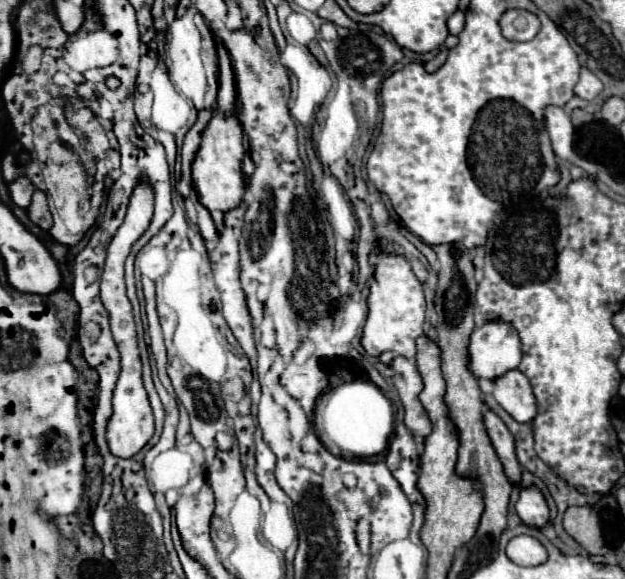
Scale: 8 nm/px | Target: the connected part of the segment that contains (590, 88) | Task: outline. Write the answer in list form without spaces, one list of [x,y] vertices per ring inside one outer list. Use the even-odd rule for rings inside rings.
[[[581,69],[581,79],[575,85],[575,95],[585,99],[585,101],[593,101],[603,89],[603,83],[597,79],[597,75],[593,75],[589,69]]]

